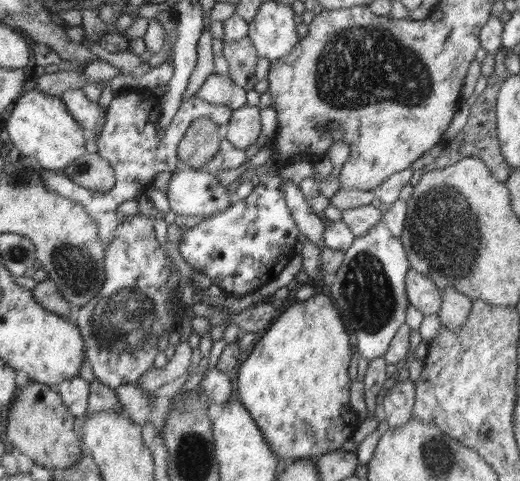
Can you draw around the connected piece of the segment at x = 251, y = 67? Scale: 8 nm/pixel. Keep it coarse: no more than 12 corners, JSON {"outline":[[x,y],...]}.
{"outline":[[246,37],[223,43],[229,78],[245,91],[257,83],[259,55]]}

